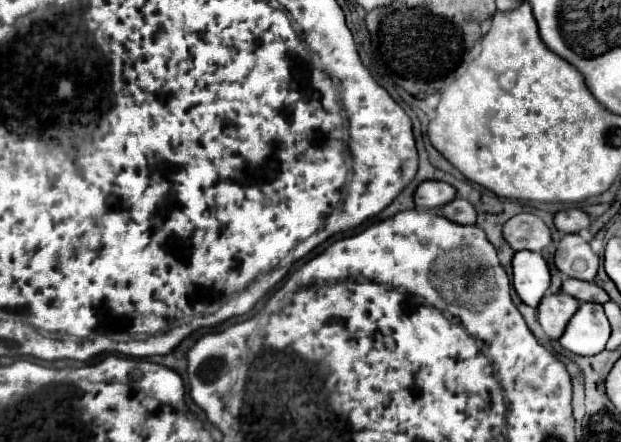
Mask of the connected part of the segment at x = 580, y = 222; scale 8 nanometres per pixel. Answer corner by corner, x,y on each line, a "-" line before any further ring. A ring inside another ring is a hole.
570,208
570,210
564,210
564,212
558,212
554,216
554,224
558,230
562,232
580,232
584,228
590,228
590,216
580,210
580,208

